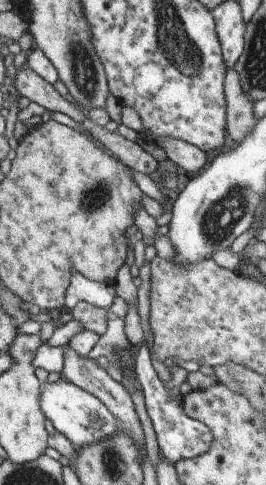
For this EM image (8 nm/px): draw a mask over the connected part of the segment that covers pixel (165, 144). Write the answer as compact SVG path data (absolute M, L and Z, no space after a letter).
M158 139L157 143L165 150L167 159L188 173L200 173L207 164L206 152L196 145L179 139Z

